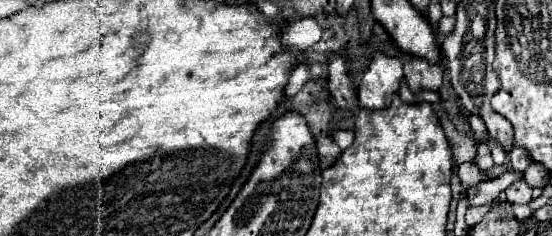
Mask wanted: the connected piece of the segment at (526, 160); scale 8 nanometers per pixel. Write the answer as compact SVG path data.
M514 144L513 150L513 170L518 172L524 172L529 164L532 162L532 158L528 156L528 152Z

